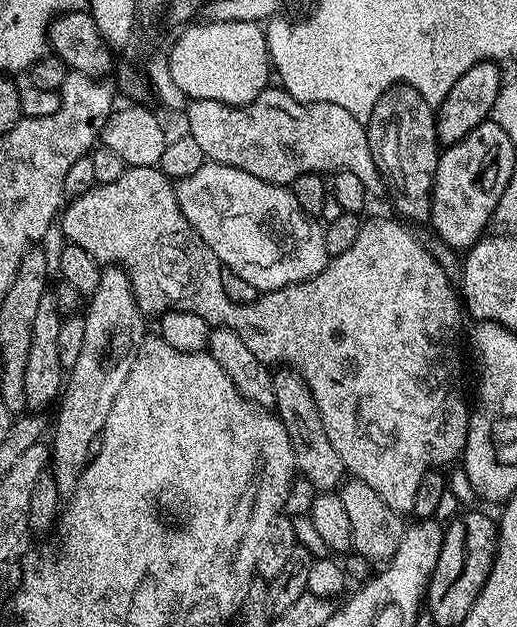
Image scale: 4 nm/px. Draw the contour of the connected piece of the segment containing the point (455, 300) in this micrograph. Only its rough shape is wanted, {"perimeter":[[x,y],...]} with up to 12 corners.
{"perimeter":[[130,166],[59,215],[142,314],[301,374],[405,516],[464,455],[462,299],[404,221],[247,304]]}

